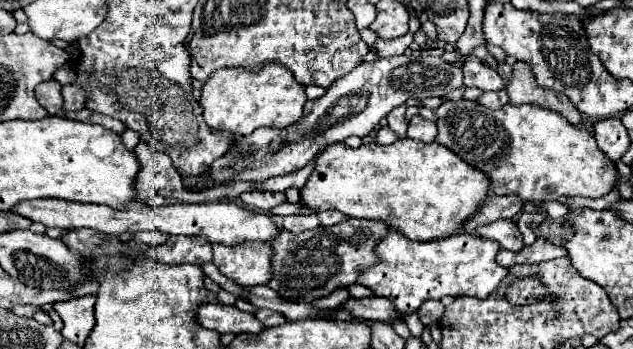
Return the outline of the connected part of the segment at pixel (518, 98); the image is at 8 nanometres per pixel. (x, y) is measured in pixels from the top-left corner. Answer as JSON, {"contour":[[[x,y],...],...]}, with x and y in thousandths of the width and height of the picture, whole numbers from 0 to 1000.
{"contour":[[[814,178],[810,183],[810,218],[798,246],[801,269],[804,269],[804,298],[807,304],[823,304],[823,298],[852,298],[861,304],[874,321],[889,327],[902,355],[918,361],[918,327],[915,315],[896,287],[896,275],[877,264],[877,258],[864,258],[855,252],[836,195],[836,183],[826,178]]]}

